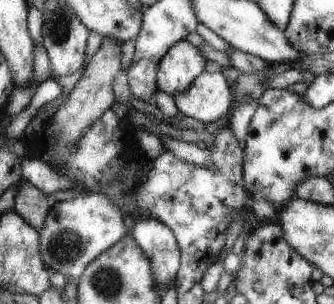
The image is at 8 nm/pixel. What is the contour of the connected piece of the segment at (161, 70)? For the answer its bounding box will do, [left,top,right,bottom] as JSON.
[157,38,202,97]

